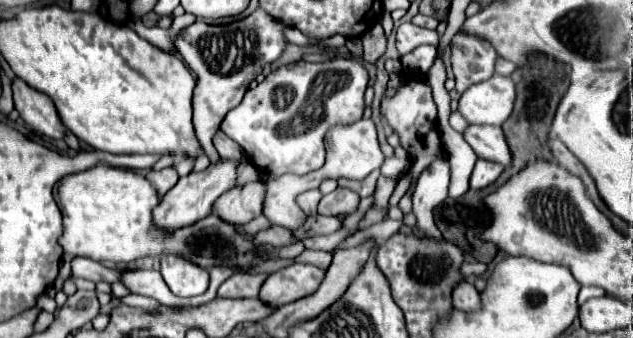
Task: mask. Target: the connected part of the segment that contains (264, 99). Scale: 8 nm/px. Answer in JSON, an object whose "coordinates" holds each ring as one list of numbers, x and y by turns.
{"coordinates":[[361,40,347,42,353,60,305,62,271,70,257,88,247,90,243,100,227,112,221,132,235,140,251,164,267,174,307,174,319,170,325,162,325,132,335,124,351,124,363,114,363,92,367,88,367,70,357,62,363,56]]}

